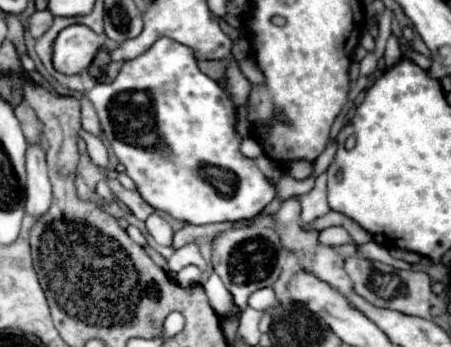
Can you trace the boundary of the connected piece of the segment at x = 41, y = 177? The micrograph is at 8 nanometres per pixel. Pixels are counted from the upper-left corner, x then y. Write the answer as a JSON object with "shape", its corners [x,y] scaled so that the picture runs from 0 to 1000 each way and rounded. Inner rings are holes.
{"shape":[[[64,421],[60,432],[60,617],[91,622],[113,588],[113,524],[104,513],[100,432],[91,421]]]}

